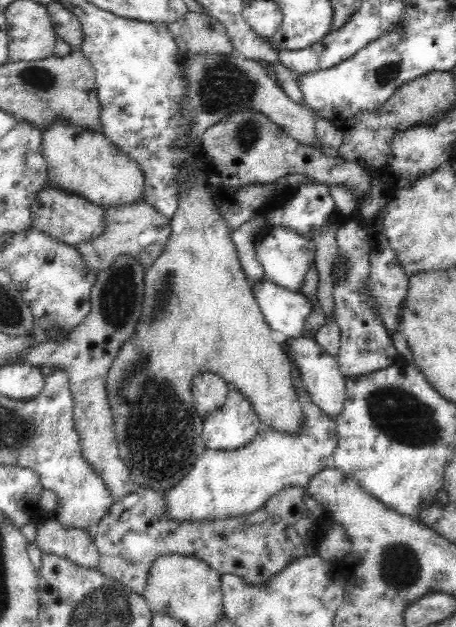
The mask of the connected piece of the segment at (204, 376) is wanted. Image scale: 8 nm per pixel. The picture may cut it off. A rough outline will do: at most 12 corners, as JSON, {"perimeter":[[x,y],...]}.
{"perimeter":[[215,373],[194,376],[194,408],[203,418],[227,400],[229,384]]}

